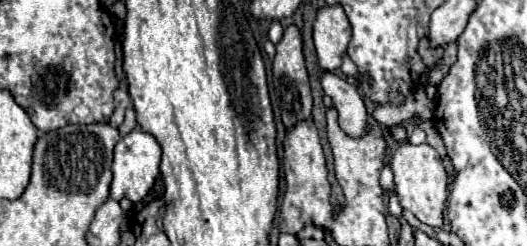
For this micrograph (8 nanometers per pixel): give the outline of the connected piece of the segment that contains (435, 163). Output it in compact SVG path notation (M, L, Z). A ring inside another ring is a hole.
M403 143L403 145L399 145L399 149L393 155L391 169L395 175L395 189L399 193L401 207L411 211L419 221L423 221L431 227L441 227L449 183L447 183L447 171L445 171L445 165L443 165L439 153L433 147L429 147L427 143L423 143L423 145Z

